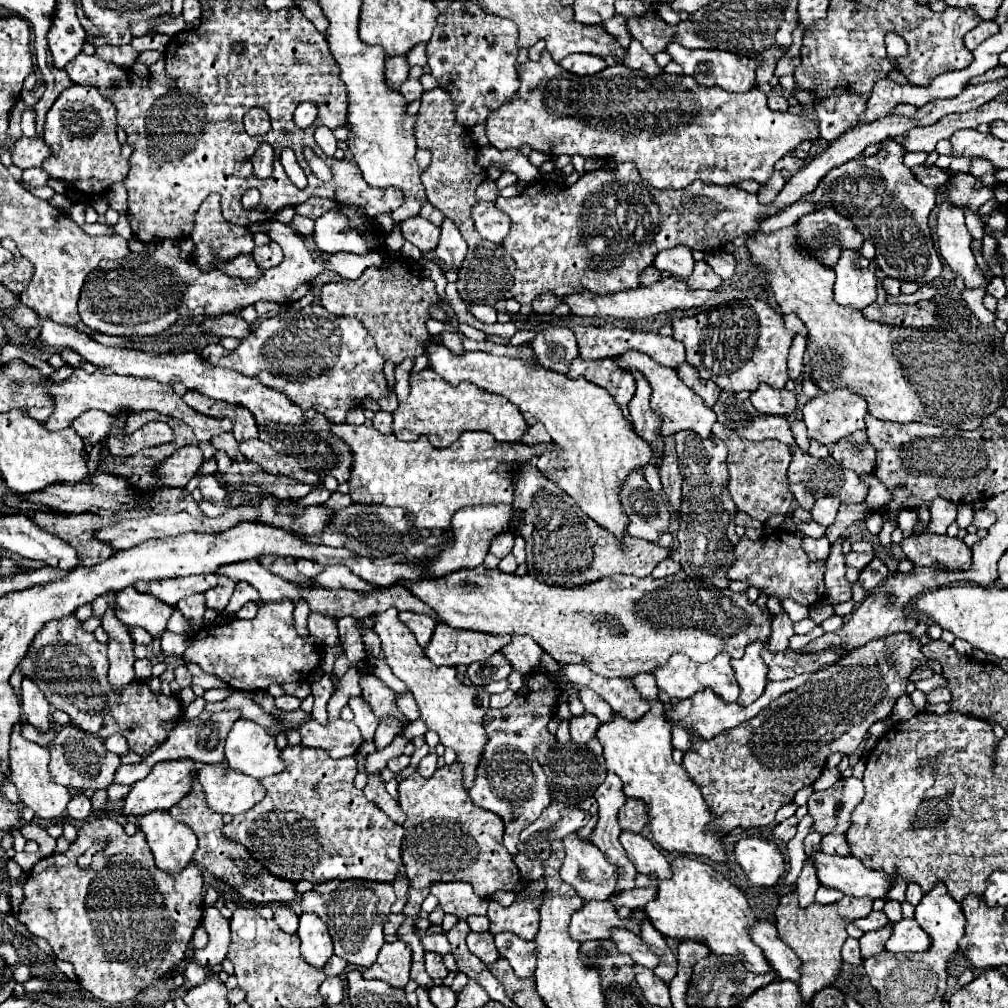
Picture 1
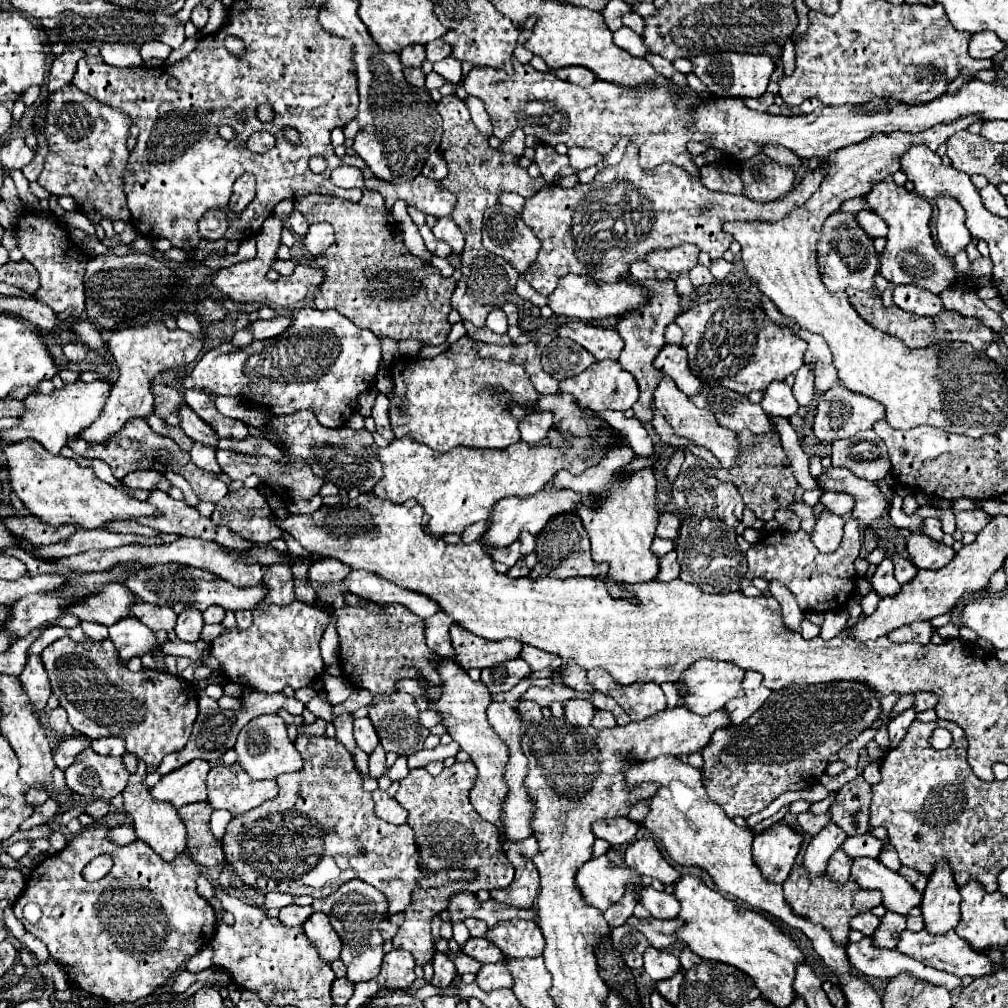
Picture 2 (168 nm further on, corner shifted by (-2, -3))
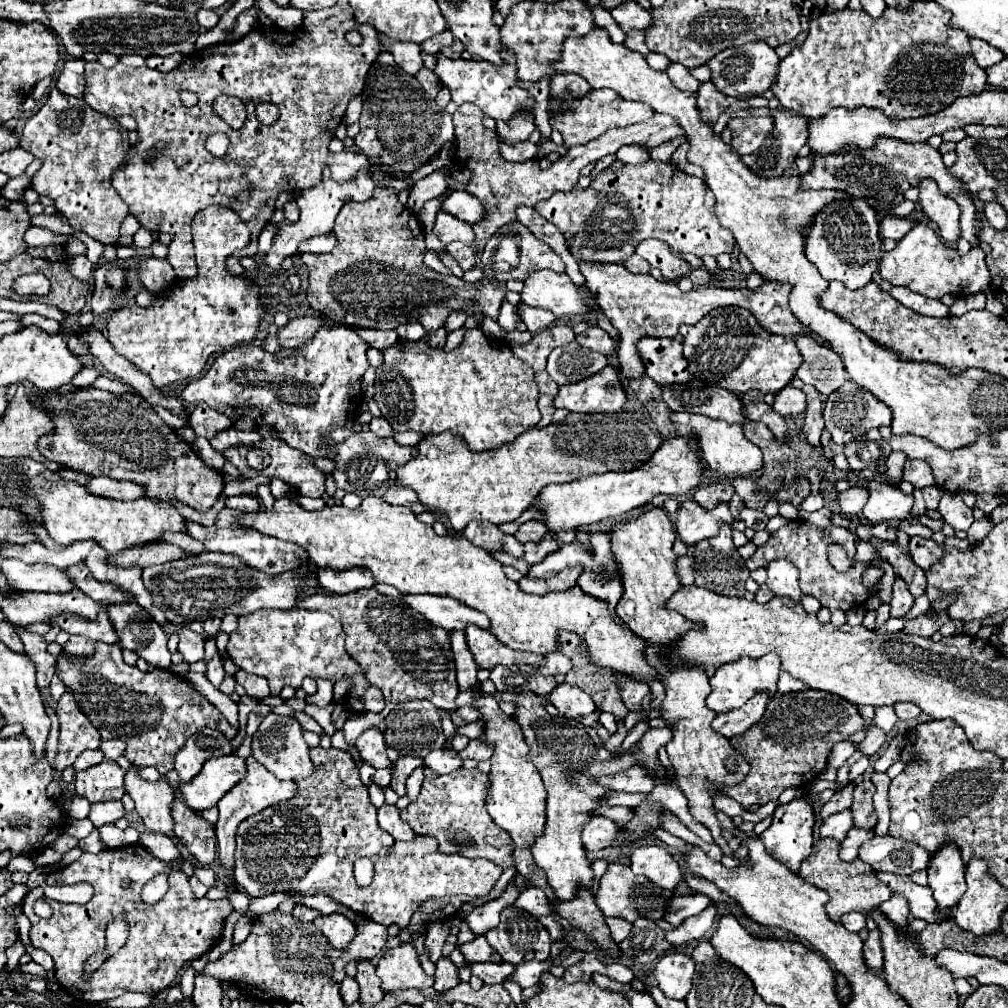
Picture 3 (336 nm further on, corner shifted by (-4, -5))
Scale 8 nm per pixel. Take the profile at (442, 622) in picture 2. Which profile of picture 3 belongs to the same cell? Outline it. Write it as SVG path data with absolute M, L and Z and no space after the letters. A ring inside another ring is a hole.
M447 631L449 639L451 639L451 653L453 653L453 661L457 667L457 683L461 691L467 691L471 687L477 685L477 667L475 661L471 659L471 653L467 651L467 643L465 643L465 633L463 631Z

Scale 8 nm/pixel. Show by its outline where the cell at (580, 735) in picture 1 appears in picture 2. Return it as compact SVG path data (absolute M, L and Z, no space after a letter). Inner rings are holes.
M587 699L567 701L567 703L563 703L563 711L565 711L567 723L575 725L575 727L587 727L595 715L595 707Z

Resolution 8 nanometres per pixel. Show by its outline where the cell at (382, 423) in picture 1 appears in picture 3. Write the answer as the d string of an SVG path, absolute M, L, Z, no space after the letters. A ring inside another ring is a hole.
M373 417L371 423L369 423L369 427L371 427L371 431L373 431L375 435L379 435L379 437L391 437L391 435L395 433L393 427L387 423L385 417Z

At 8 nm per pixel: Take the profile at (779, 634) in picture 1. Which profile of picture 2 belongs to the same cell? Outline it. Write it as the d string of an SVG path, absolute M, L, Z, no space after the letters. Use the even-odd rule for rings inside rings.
M769 581L769 593L781 603L781 609L783 609L783 623L789 627L789 629L799 629L801 621L805 619L805 613L801 611L801 607L797 605L793 593L789 593L789 589L785 589L785 585L777 583L777 581Z

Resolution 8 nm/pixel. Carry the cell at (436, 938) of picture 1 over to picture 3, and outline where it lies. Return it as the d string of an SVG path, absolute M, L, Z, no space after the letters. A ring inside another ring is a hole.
M471 963L471 975L477 975L483 983L503 983L513 973L511 963Z

